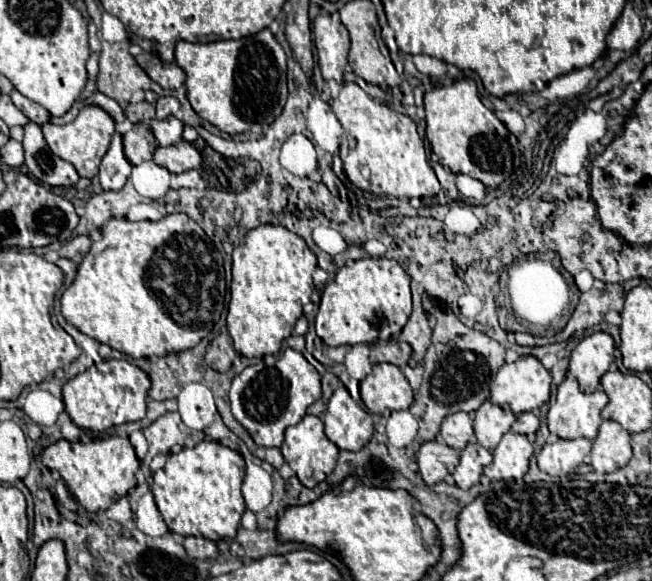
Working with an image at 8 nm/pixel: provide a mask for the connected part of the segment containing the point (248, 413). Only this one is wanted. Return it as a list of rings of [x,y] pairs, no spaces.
[[[287,348],[275,362],[275,366],[255,364],[245,368],[231,384],[229,390],[231,410],[235,420],[251,434],[257,446],[279,448],[283,444],[283,432],[287,426],[297,424],[307,408],[321,398],[319,372],[305,360],[305,356],[293,348]]]

